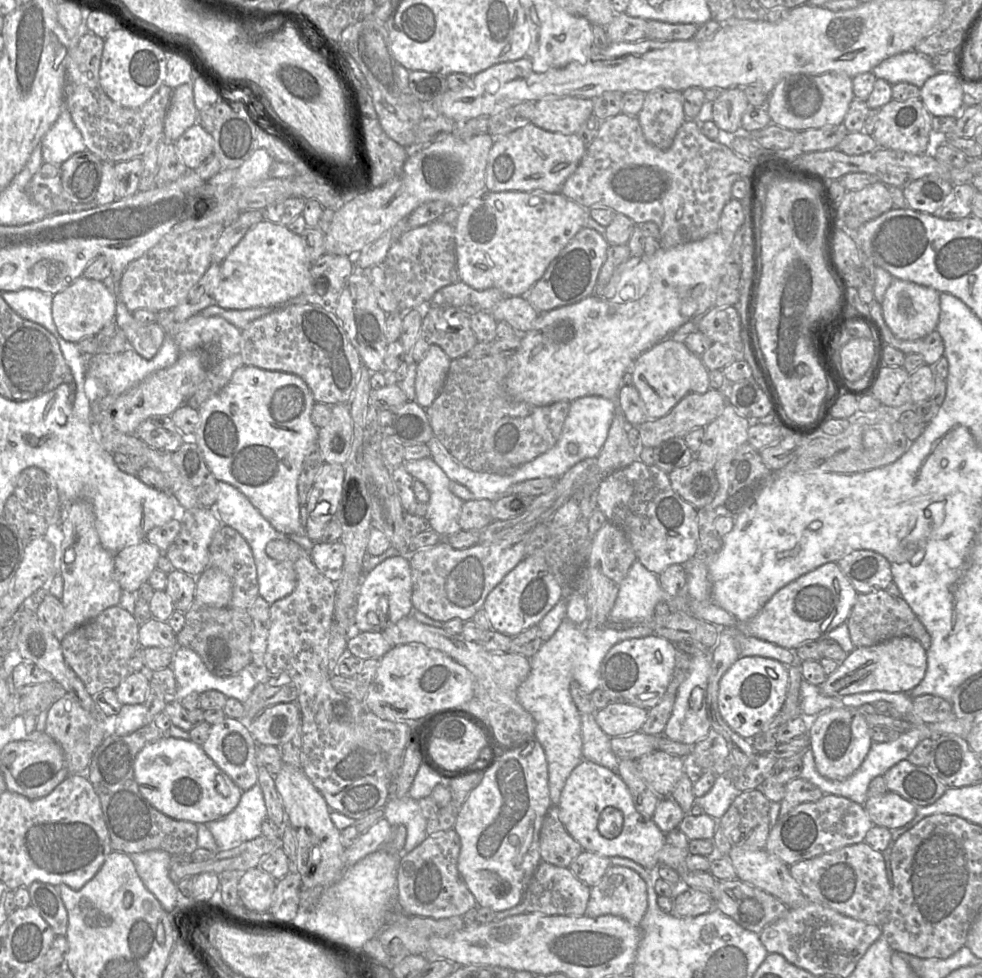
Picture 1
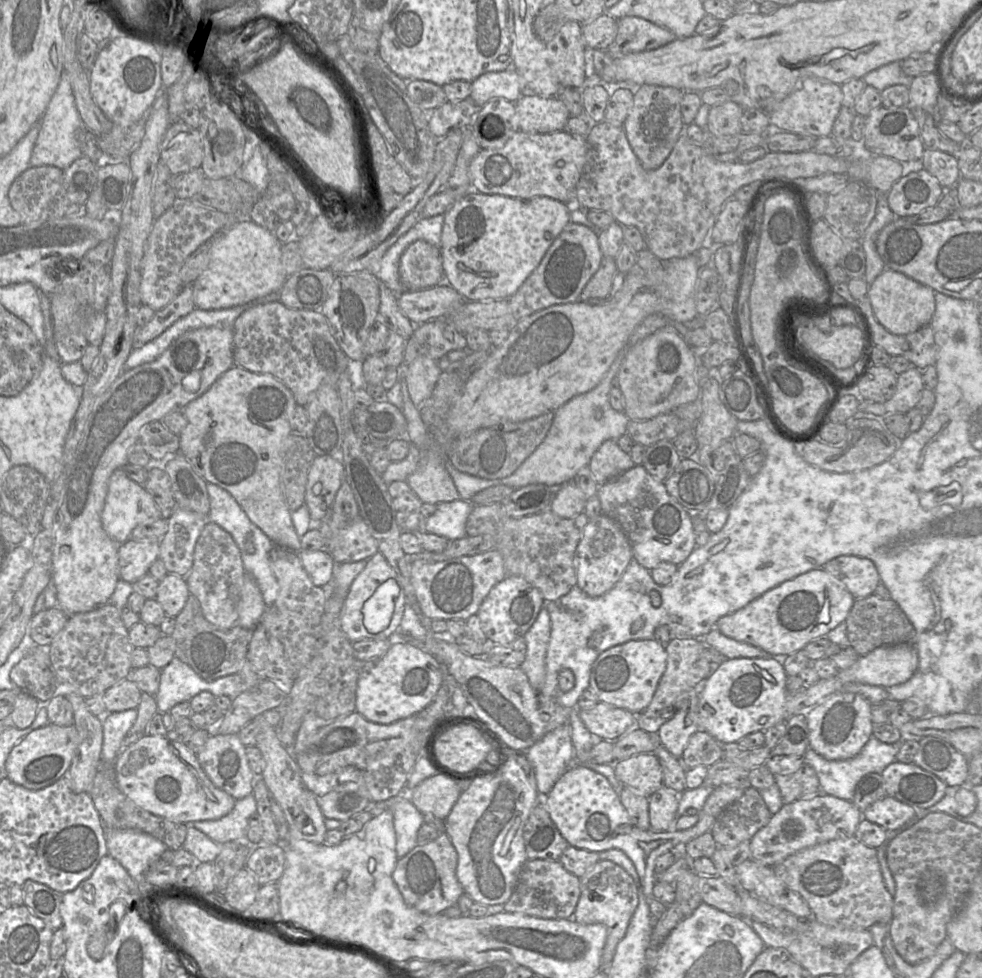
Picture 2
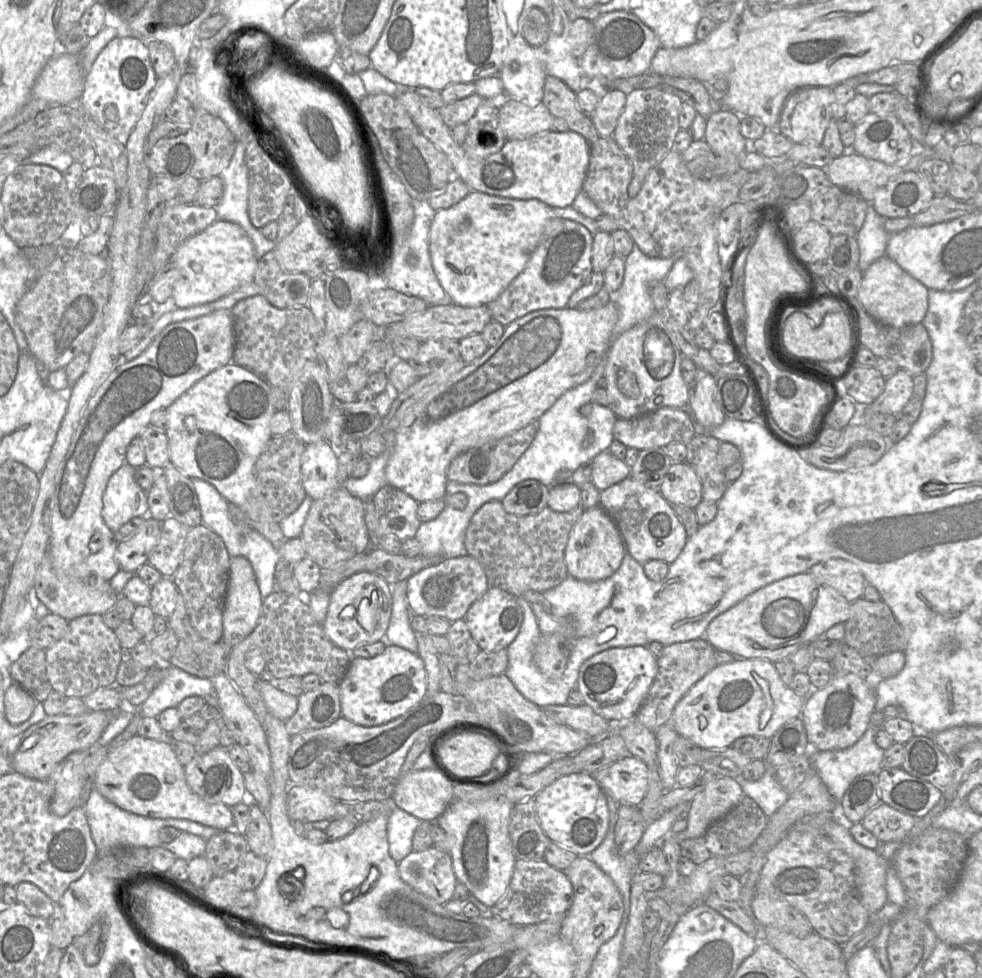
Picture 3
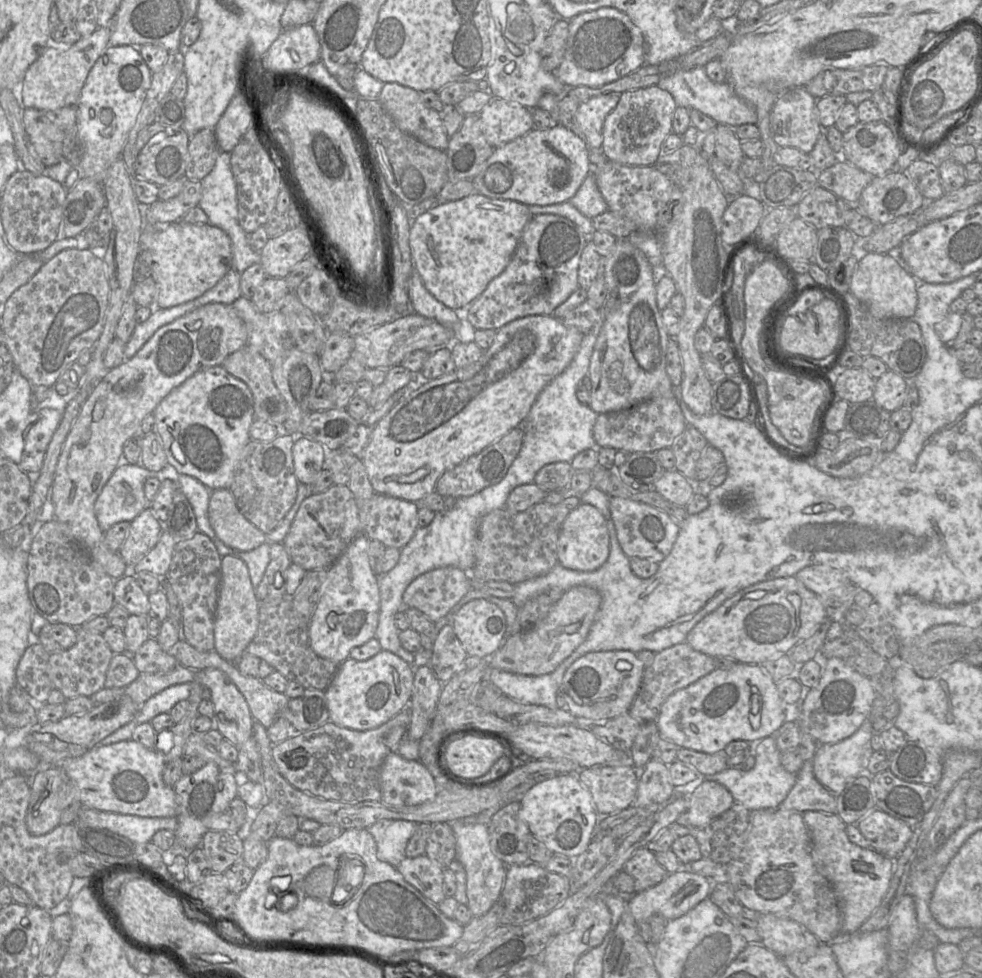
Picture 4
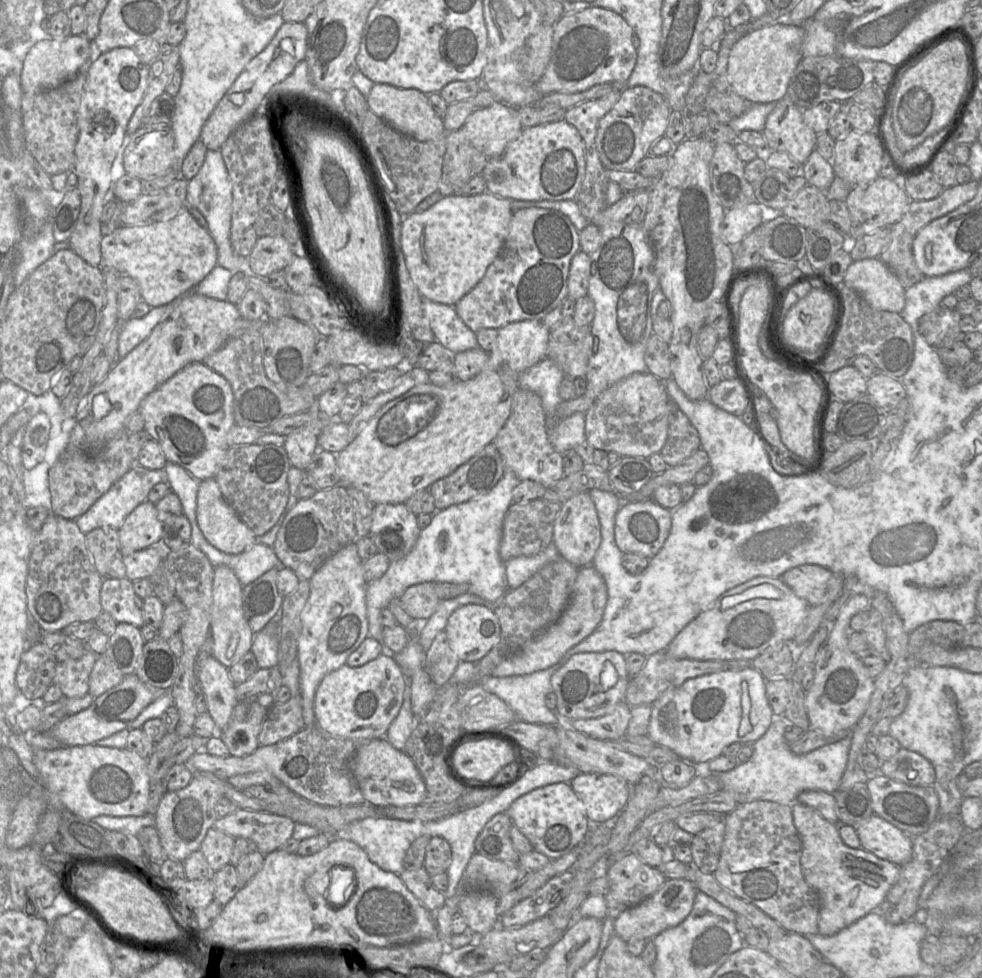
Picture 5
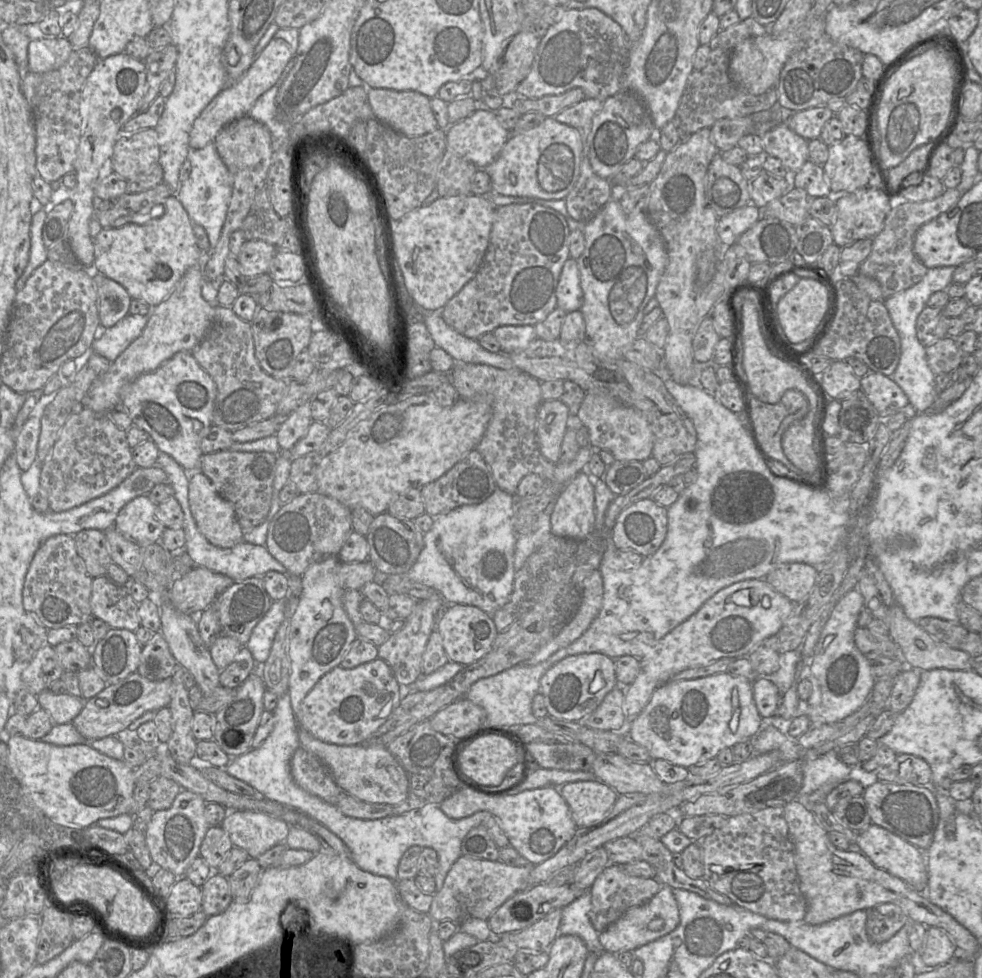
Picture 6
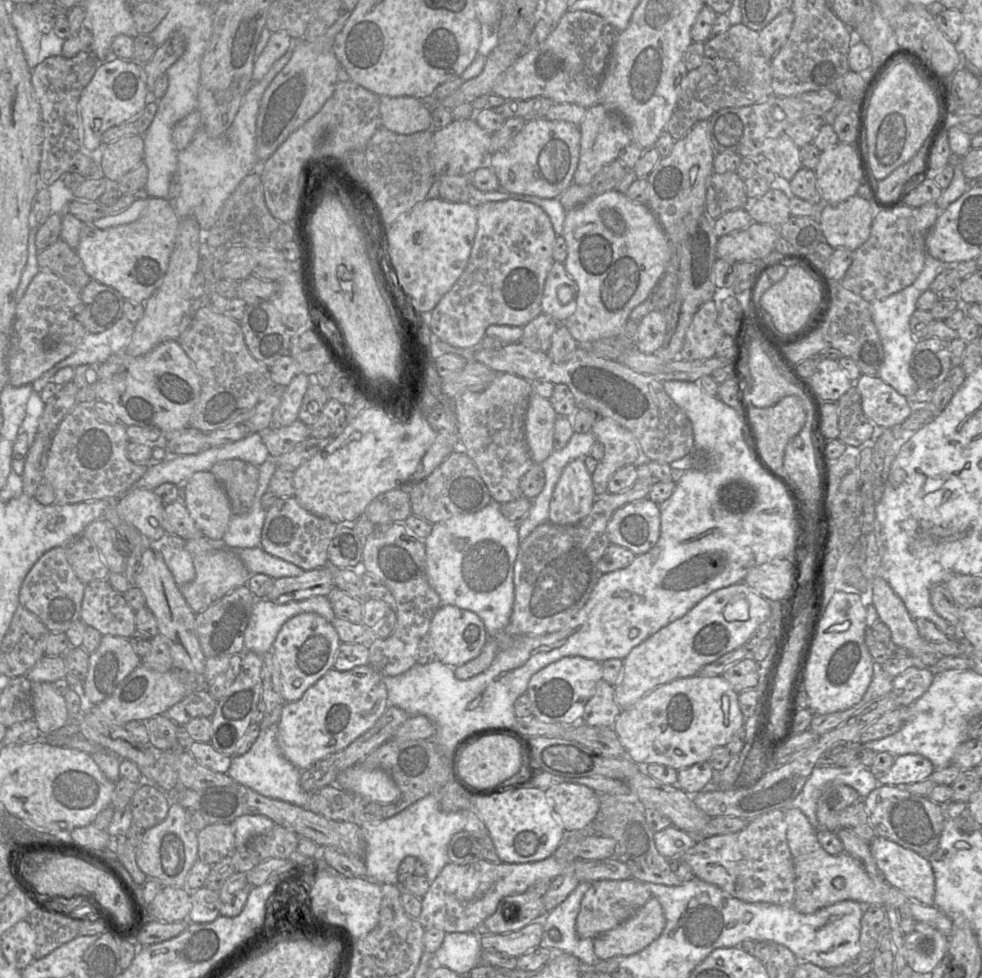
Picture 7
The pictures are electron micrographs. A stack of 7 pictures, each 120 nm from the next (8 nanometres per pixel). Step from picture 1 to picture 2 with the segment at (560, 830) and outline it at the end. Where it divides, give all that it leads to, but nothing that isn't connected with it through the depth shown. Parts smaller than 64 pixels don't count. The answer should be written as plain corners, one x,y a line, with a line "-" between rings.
539,793
523,831
526,855
528,859
546,859
558,861
563,851
570,846
552,821
547,810
546,795

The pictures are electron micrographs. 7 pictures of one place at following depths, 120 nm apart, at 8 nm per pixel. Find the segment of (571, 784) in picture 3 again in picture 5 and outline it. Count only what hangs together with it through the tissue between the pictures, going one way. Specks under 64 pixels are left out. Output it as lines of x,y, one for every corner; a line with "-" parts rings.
567,782
534,789
515,800
506,812
513,826
529,840
533,849
551,860
578,848
593,827
583,803

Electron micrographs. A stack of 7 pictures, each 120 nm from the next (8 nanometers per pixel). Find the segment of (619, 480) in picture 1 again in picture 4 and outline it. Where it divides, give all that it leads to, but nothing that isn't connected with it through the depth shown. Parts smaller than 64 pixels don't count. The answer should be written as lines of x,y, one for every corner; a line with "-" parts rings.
610,497
610,512
619,544
629,558
645,558
660,563
670,554
680,524
668,514
648,504
621,497

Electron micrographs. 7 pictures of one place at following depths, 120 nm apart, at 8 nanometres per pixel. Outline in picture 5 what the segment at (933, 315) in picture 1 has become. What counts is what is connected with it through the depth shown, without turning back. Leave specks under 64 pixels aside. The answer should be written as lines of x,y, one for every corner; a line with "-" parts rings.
879,258
853,261
846,271
844,284
875,309
896,313
904,309
905,288

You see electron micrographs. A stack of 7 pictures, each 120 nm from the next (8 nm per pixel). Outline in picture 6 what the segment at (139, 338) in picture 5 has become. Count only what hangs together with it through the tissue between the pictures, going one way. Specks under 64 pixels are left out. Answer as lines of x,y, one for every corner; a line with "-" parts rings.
127,315
111,328
96,334
91,351
109,361
116,358
143,332
149,315

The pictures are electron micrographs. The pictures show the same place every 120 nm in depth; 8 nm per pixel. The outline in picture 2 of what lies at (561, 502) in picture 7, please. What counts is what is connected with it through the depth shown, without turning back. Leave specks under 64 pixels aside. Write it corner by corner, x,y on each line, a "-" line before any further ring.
603,513
589,518
576,549
577,586
590,597
602,596
620,580
632,559
631,543
616,521

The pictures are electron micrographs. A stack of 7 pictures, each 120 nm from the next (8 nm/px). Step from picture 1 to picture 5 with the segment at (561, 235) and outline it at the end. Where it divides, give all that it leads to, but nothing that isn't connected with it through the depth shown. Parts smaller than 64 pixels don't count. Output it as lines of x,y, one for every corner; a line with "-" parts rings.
484,192
443,196
424,212
404,216
401,246
410,276
423,298
455,306
484,277
499,255
513,211
511,200

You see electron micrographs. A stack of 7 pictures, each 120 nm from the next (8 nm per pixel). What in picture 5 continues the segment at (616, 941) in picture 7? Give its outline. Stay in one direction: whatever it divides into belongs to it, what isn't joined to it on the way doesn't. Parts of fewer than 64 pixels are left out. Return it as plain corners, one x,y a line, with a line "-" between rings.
686,878
667,879
656,893
624,910
614,920
614,934
626,942
630,939
654,938
662,931
679,925
687,918
692,911
697,891
695,885

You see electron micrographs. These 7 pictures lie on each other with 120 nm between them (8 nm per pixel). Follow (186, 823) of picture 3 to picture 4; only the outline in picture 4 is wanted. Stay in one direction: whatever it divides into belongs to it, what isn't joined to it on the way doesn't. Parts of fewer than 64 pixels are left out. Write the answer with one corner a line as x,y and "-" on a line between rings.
81,807
79,819
87,825
108,829
134,844
150,842
158,830
175,831
176,817
142,817

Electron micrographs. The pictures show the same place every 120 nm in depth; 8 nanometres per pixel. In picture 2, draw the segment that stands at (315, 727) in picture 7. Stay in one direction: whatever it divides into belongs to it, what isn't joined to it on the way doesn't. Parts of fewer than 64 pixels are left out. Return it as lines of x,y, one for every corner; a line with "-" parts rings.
398,640
379,659
361,664
356,712
378,724
392,724
422,711
433,700
445,678
440,661
408,640

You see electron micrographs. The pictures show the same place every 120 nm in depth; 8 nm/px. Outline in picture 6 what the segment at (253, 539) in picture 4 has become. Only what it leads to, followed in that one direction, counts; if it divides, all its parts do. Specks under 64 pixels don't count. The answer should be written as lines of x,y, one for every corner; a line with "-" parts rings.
201,471
189,477
188,501
199,531
214,546
232,548
243,541
233,504
223,498

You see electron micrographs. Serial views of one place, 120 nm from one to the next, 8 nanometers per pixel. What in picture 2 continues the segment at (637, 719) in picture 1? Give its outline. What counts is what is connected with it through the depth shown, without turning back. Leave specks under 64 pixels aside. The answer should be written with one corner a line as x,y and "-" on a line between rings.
603,702
578,713
597,740
615,741
636,725
636,714

